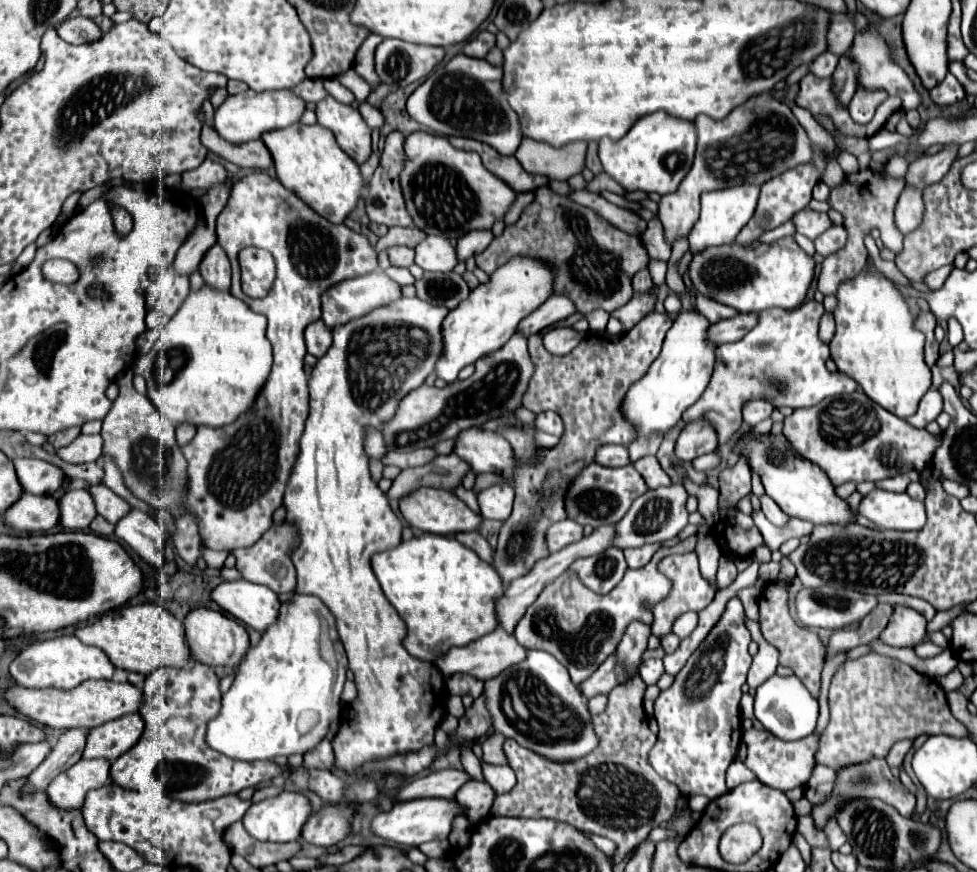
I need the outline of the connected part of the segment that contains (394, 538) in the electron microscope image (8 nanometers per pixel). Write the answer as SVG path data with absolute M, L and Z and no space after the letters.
M400 298L386 308L378 308L370 314L364 314L362 318L338 324L332 330L332 346L322 358L318 358L308 380L310 414L300 438L300 454L296 456L286 486L284 508L288 524L296 528L296 534L300 538L298 546L294 546L290 552L296 568L296 592L318 596L328 606L328 610L336 618L336 630L346 648L348 666L356 678L358 698L346 708L340 732L332 740L338 768L334 772L338 772L338 778L346 784L354 784L360 780L358 766L368 760L420 750L422 746L434 744L434 728L446 712L444 696L448 696L448 690L444 686L442 674L430 662L418 660L406 652L406 648L402 646L402 638L406 634L404 622L386 600L370 568L370 556L374 552L390 550L400 544L402 524L392 512L386 494L372 480L368 454L364 450L366 428L372 426L382 432L382 426L390 418L394 418L398 402L410 390L422 386L426 376L432 374L434 364L442 354L440 324L446 314L448 310L442 306L430 306L418 298Z

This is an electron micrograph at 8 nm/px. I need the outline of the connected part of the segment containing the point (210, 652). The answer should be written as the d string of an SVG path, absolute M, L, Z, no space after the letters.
M196 608L184 618L184 630L186 630L186 640L192 650L192 656L196 662L208 664L208 666L228 666L236 668L244 656L248 654L250 646L250 636L246 628L232 616L224 616L222 612L210 610L210 608Z

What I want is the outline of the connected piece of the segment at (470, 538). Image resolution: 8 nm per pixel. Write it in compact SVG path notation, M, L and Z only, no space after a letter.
M462 532L462 534L456 534L454 536L458 542L462 542L464 546L468 546L470 550L474 550L484 562L492 564L492 558L494 558L494 548L486 542L486 538L478 532Z

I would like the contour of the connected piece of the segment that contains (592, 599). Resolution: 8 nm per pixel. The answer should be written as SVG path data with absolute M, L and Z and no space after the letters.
M690 536L678 546L670 548L660 548L652 560L638 568L638 570L628 570L618 582L618 586L602 596L594 594L586 586L578 582L578 578L570 572L564 572L558 580L548 584L544 592L538 596L538 600L528 608L524 618L518 622L514 636L524 648L534 648L534 650L544 650L552 654L566 670L570 672L570 678L574 684L580 684L586 680L610 654L614 654L626 626L634 620L652 624L652 614L644 606L644 602L658 602L662 600L668 590L670 590L670 580L664 578L660 572L656 572L656 562L660 562L668 554L686 554L692 552L696 546L696 536Z

